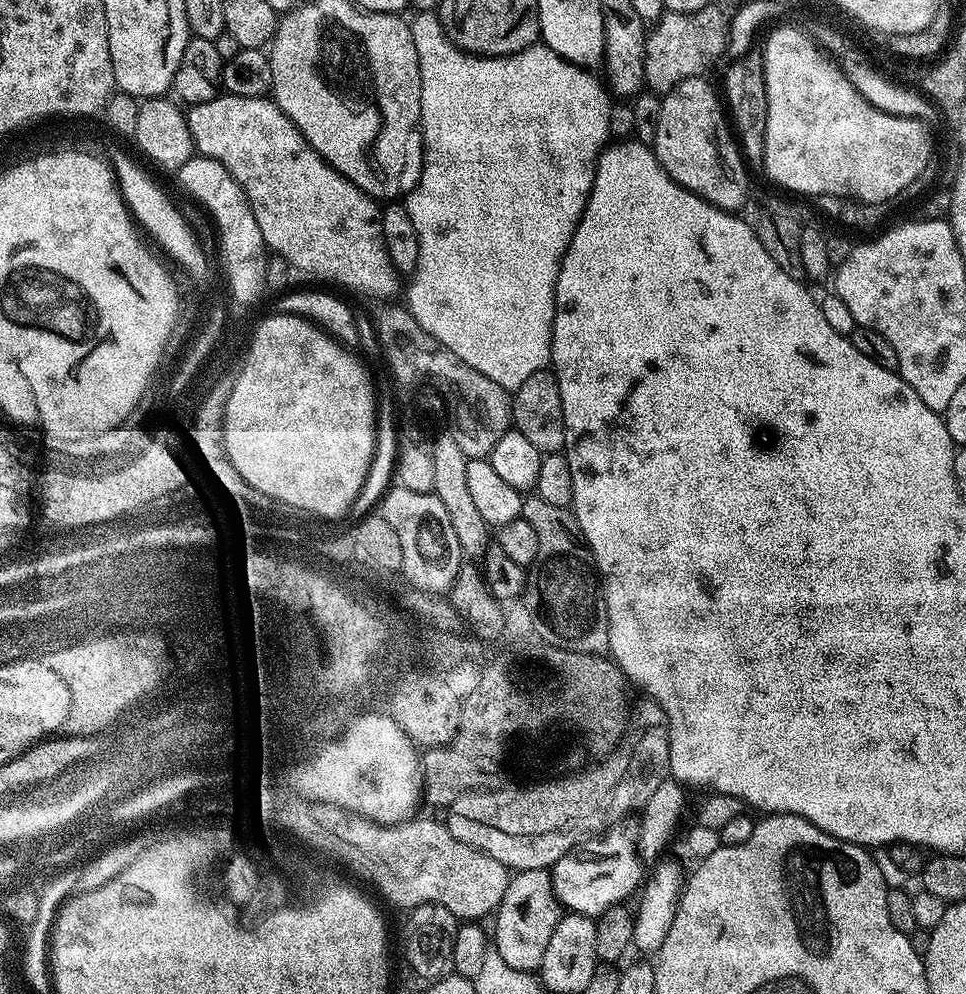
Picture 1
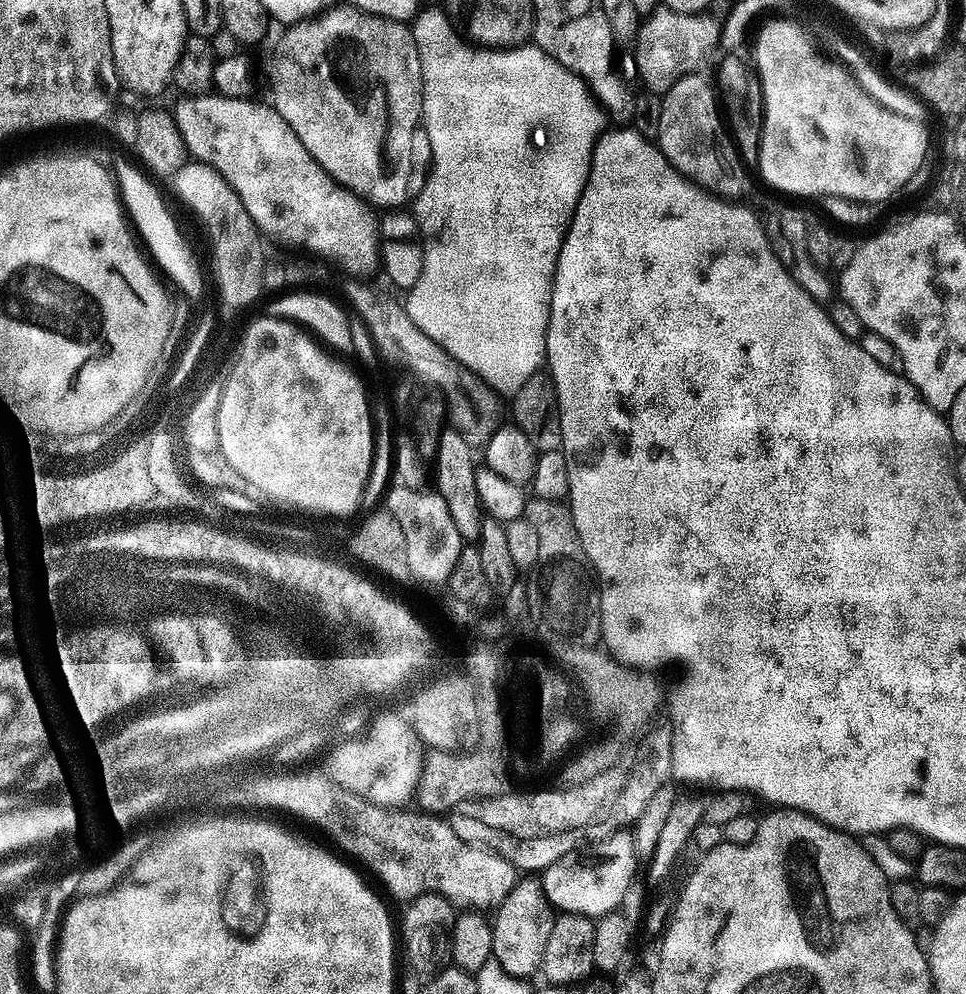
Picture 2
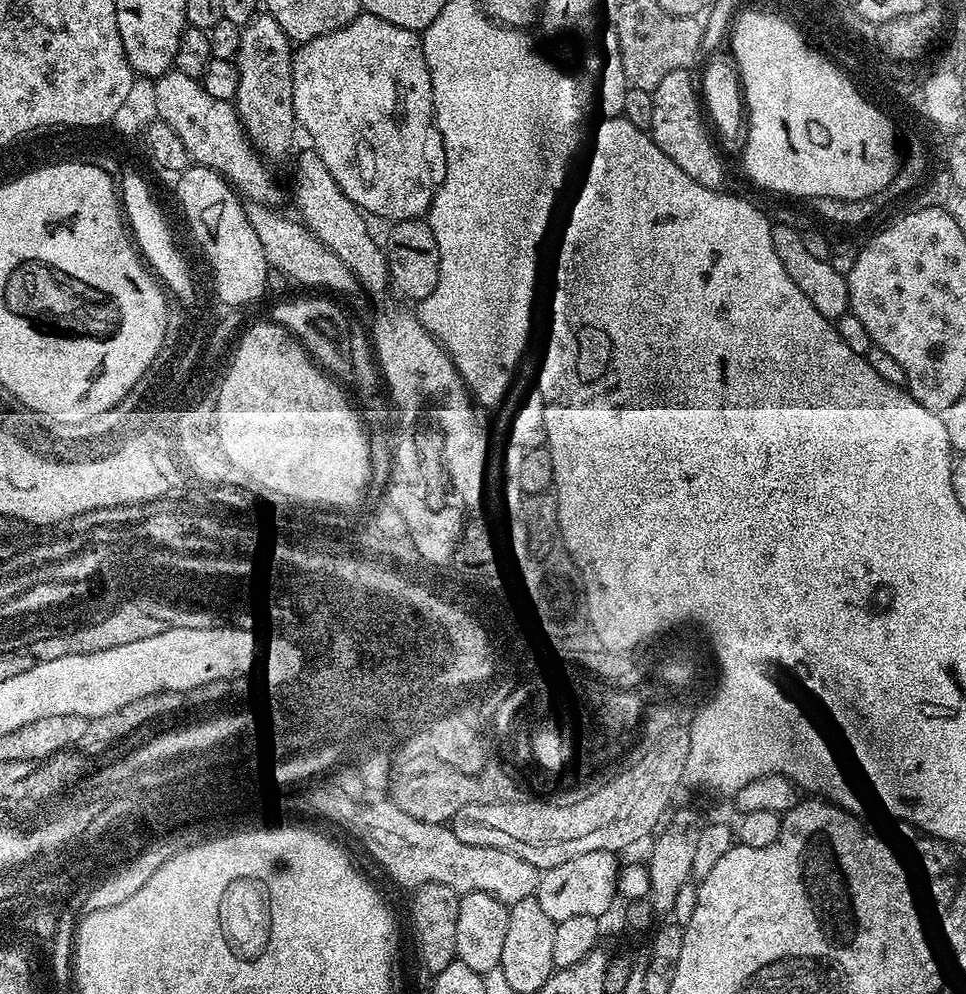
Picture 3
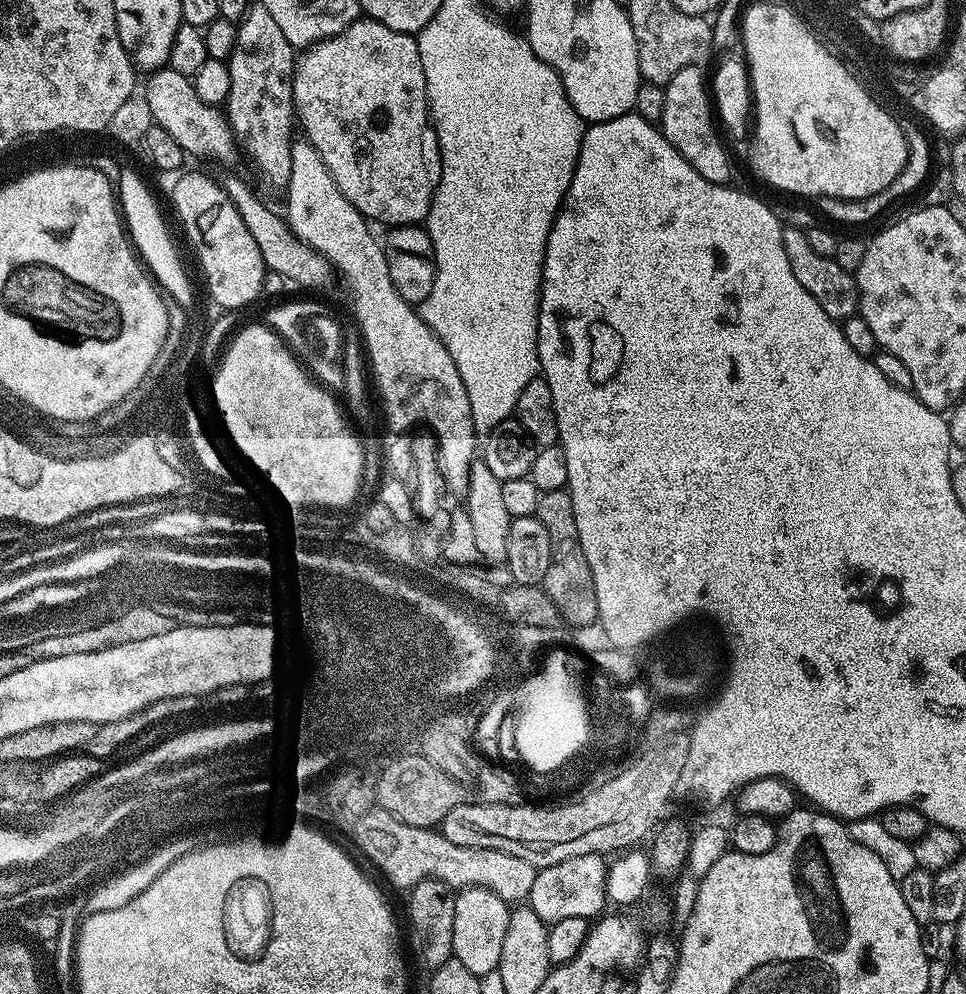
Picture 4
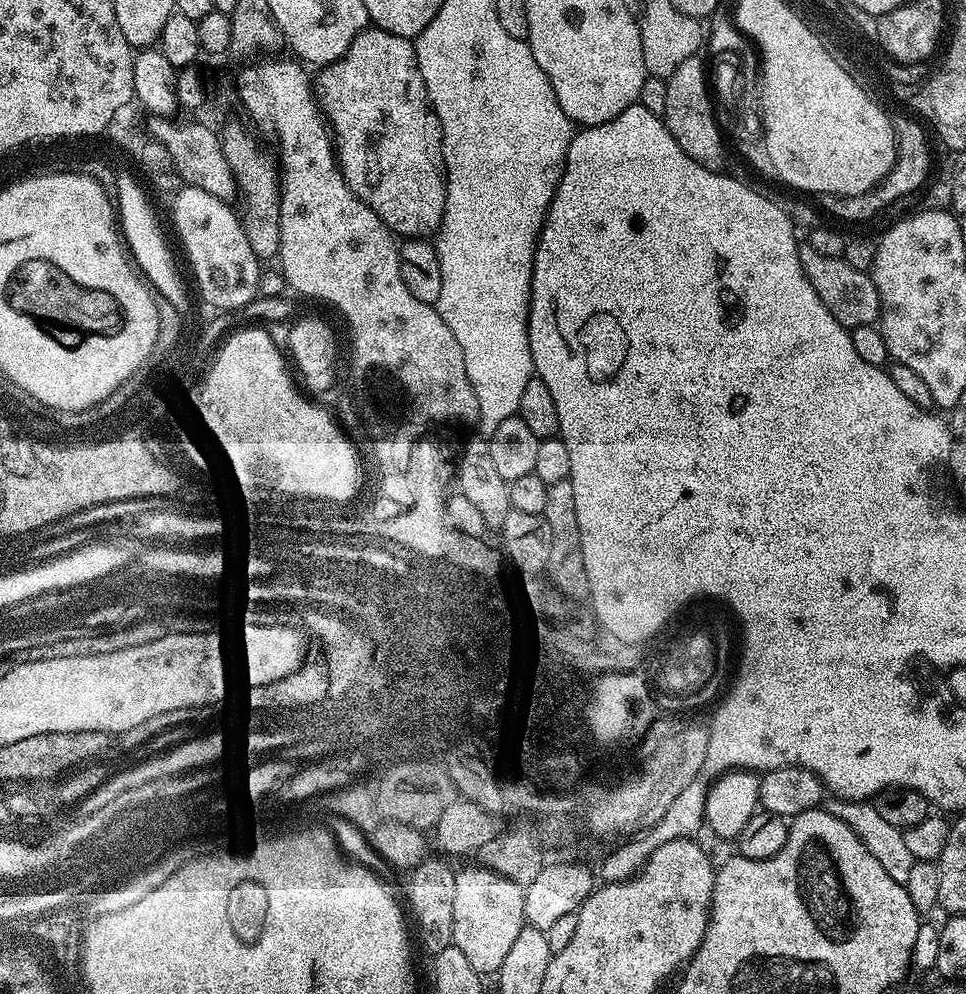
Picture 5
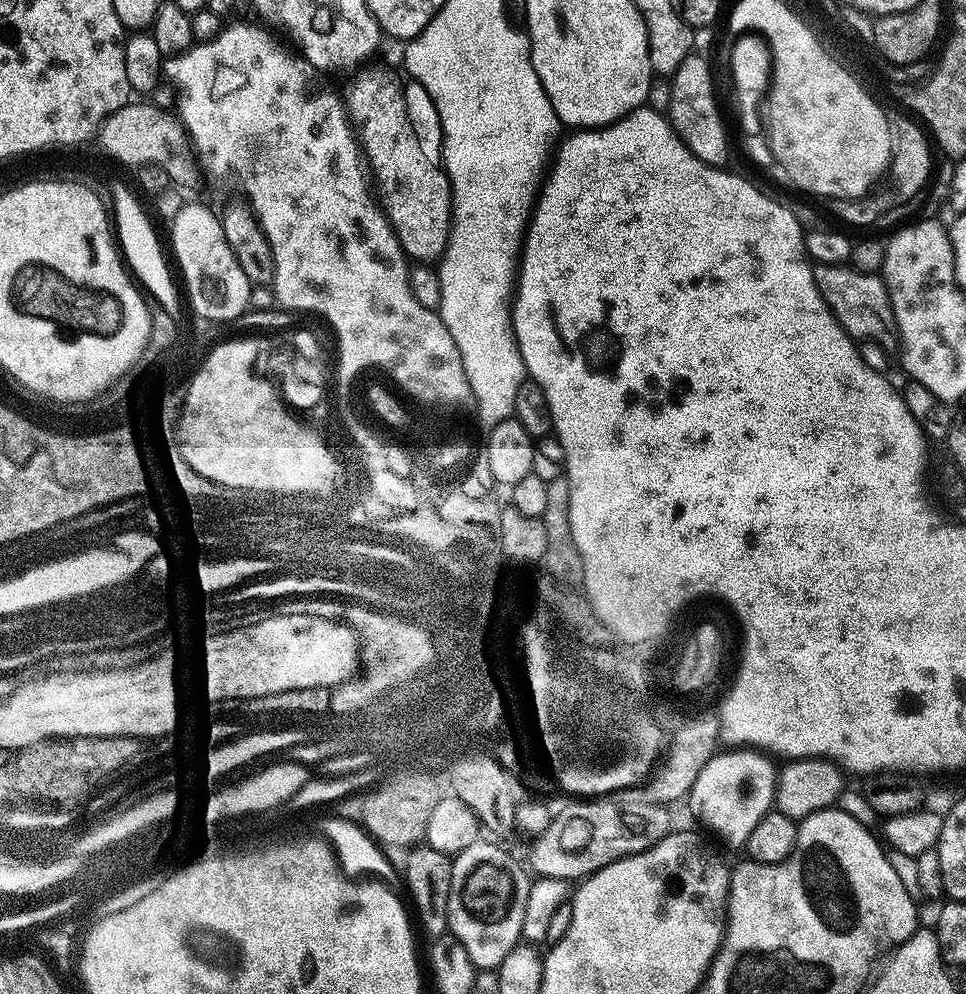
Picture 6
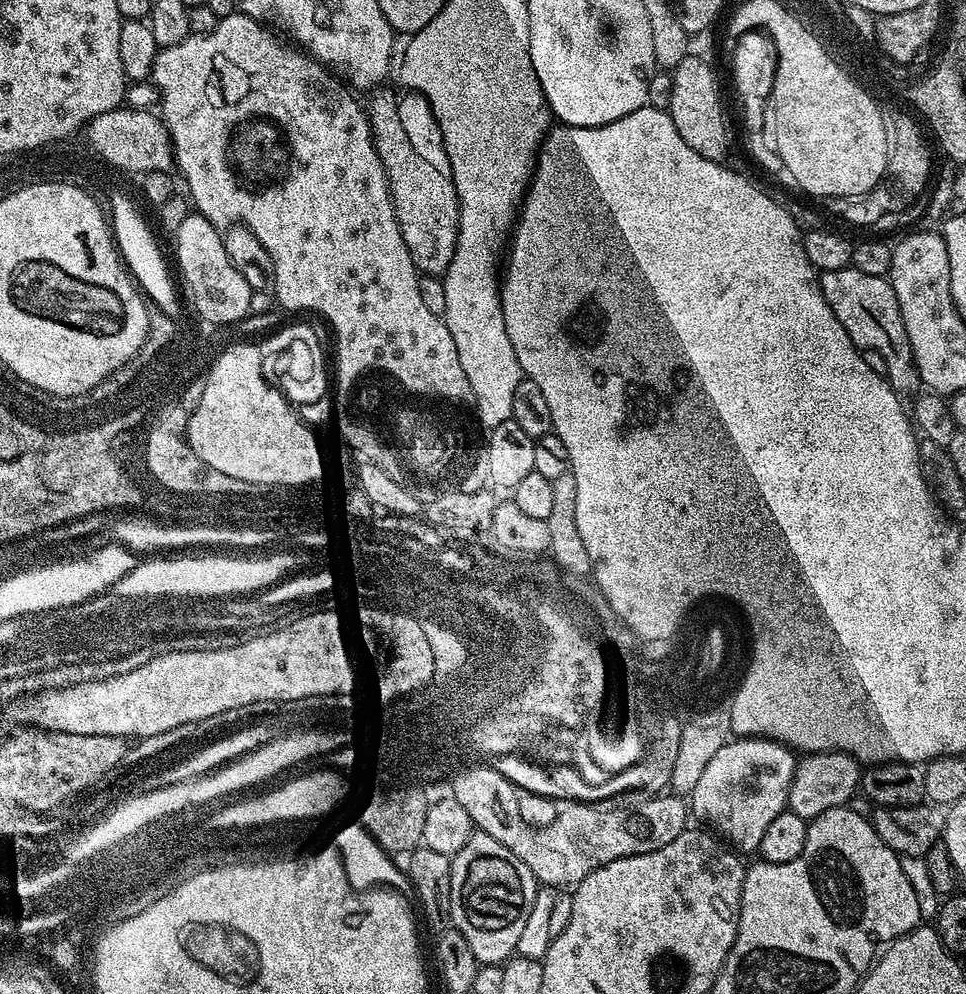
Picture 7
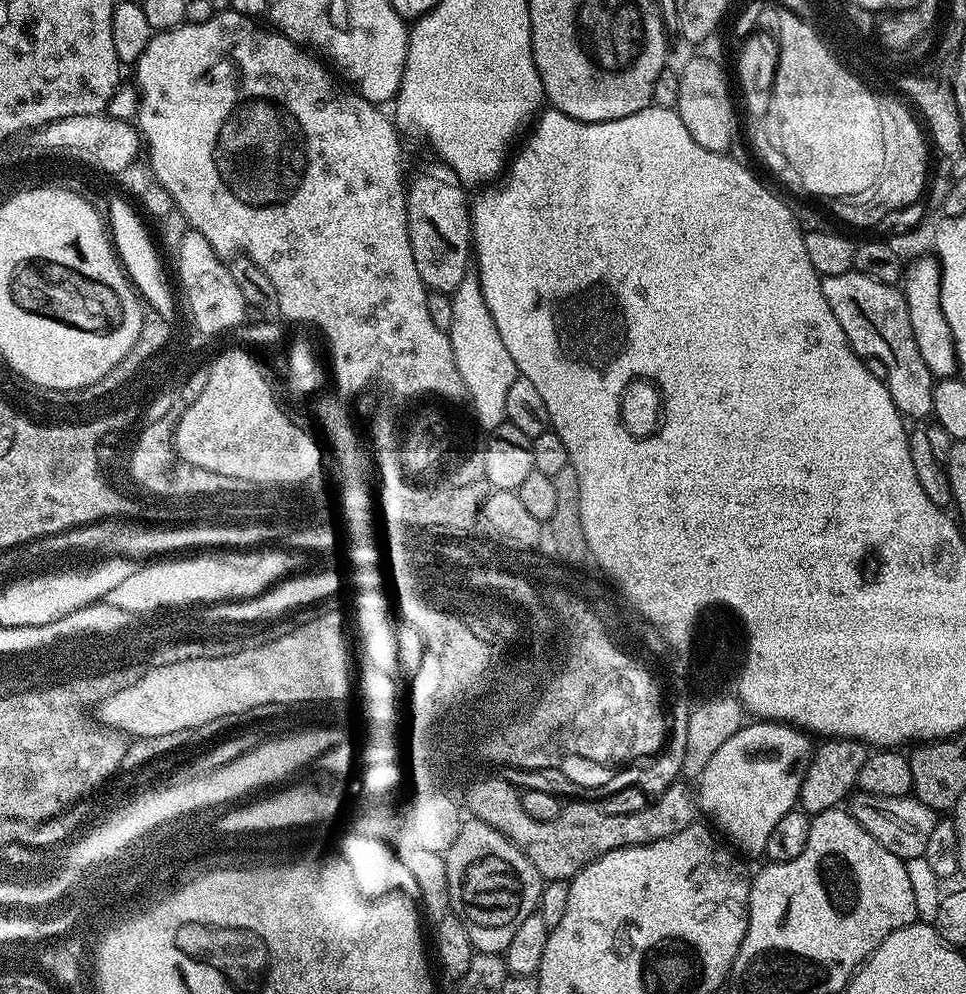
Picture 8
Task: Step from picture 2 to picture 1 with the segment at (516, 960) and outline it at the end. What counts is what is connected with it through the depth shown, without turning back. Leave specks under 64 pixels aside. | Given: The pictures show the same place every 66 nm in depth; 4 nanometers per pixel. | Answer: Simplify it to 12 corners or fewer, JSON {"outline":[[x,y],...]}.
{"outline":[[542,868],[517,871],[494,913],[494,952],[535,973],[562,905]]}

